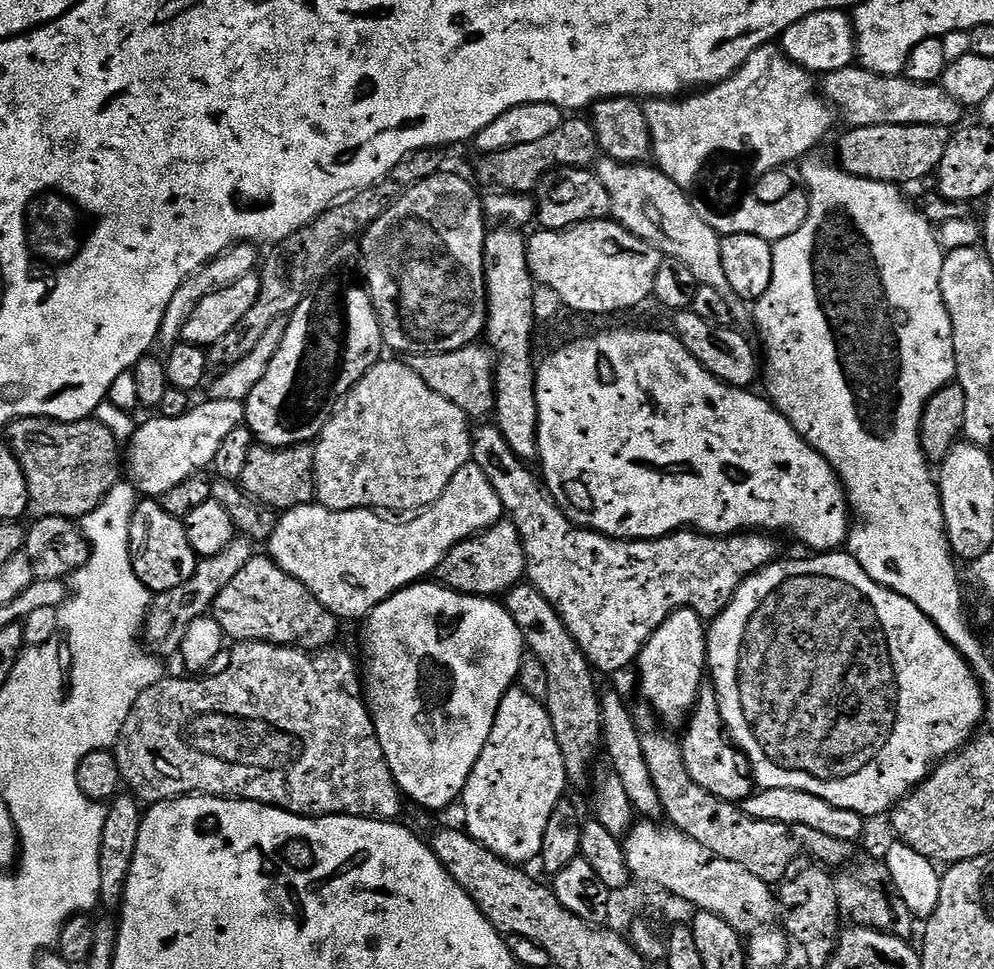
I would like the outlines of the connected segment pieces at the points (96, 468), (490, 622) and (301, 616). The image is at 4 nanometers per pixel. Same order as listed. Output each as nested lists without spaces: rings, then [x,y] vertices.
[[[36,418],[31,421],[32,433],[29,434],[28,440],[32,443],[32,464],[36,467],[36,476],[34,472],[34,500],[40,503],[40,512],[46,516],[67,516],[69,518],[83,518],[90,515],[95,508],[103,504],[105,498],[112,493],[116,484],[121,483],[122,476],[120,476],[120,463],[125,463],[126,456],[120,453],[121,437],[107,423],[101,422],[99,424],[96,418],[89,418],[86,420],[49,420],[47,418]]]
[[[417,582],[409,587],[401,588],[400,591],[394,593],[391,598],[377,606],[373,612],[368,613],[366,617],[366,623],[368,623],[368,625],[366,625],[364,628],[364,652],[366,655],[368,655],[368,676],[366,672],[366,699],[368,702],[368,707],[372,710],[372,721],[376,727],[378,742],[382,746],[384,757],[386,758],[386,762],[392,771],[392,777],[395,778],[396,785],[400,787],[401,793],[403,793],[405,797],[410,796],[416,803],[421,804],[421,806],[424,808],[448,808],[452,803],[455,802],[455,800],[457,803],[457,801],[461,799],[464,787],[468,784],[470,774],[474,770],[474,766],[478,762],[478,758],[482,754],[482,750],[486,746],[486,742],[490,738],[490,730],[496,721],[496,711],[500,709],[500,704],[504,701],[504,696],[508,693],[509,688],[513,687],[513,685],[517,683],[518,672],[515,667],[508,668],[504,672],[504,663],[506,663],[508,660],[508,632],[513,632],[513,636],[518,644],[523,643],[524,636],[519,631],[517,631],[514,618],[509,615],[508,609],[503,603],[497,602],[492,598],[485,598],[483,596],[464,596],[460,592],[453,592],[452,589],[444,587],[444,585],[439,582],[433,582],[433,584],[428,583],[432,582]]]
[[[253,555],[252,561],[238,574],[238,578],[216,599],[214,619],[220,623],[225,637],[236,642],[263,642],[299,646],[305,650],[323,650],[333,643],[341,621],[335,612],[323,604],[310,588],[294,578],[285,568],[267,555]]]

